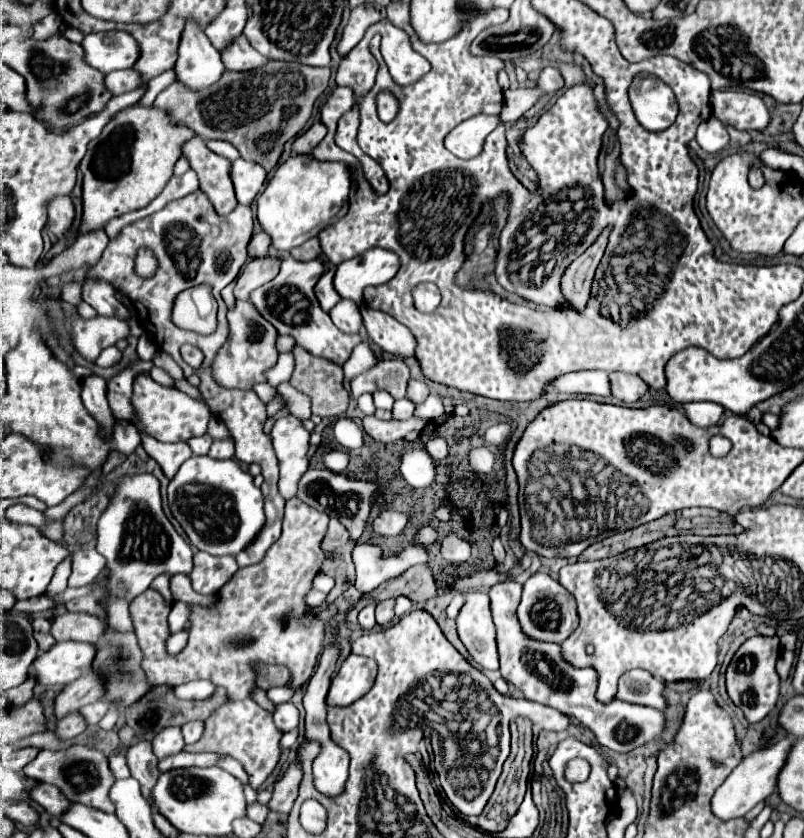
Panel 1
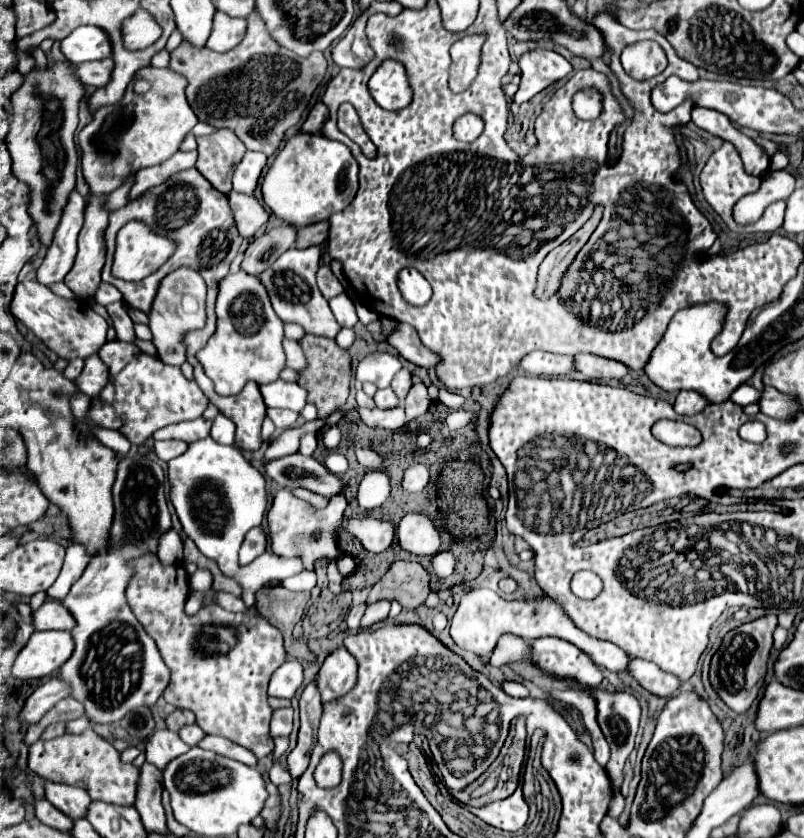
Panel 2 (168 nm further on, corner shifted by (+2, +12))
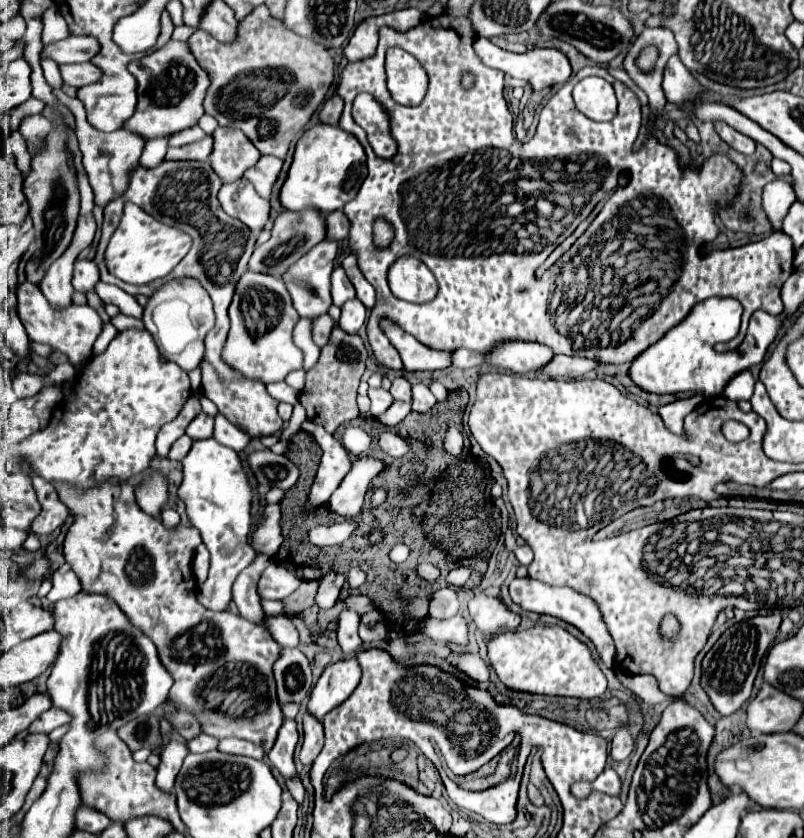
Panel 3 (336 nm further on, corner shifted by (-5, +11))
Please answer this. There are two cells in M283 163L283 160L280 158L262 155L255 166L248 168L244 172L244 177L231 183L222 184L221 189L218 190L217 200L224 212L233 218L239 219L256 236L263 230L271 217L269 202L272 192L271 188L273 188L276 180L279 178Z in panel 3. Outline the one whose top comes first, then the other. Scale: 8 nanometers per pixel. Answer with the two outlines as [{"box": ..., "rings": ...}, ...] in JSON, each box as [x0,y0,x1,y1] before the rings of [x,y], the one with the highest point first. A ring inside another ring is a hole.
[{"box":[244,155,283,200],"rings":[[[262,155],[255,166],[244,172],[244,178],[251,181],[255,191],[261,198],[270,200],[273,185],[279,178],[283,168],[283,160],[271,155]]]},{"box":[217,177,271,236],"rings":[[[244,177],[222,184],[217,200],[226,214],[239,219],[256,236],[271,217],[270,202],[261,198],[251,181]]]}]

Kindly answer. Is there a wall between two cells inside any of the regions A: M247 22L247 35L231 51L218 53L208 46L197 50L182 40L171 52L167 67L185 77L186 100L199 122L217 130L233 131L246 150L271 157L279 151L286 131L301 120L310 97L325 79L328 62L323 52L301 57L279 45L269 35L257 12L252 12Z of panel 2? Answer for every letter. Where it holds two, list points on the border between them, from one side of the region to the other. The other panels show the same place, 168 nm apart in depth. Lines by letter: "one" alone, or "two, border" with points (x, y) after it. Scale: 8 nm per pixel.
A: one

